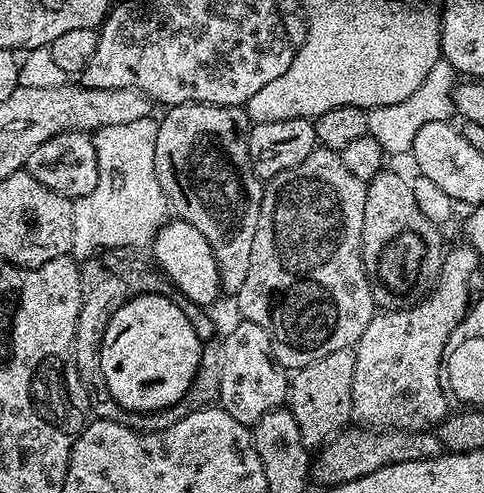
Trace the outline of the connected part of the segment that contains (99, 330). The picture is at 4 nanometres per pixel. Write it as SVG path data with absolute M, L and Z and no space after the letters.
M86 258L80 266L82 301L77 320L76 337L73 340L73 358L76 361L76 370L79 371L80 382L88 397L90 414L96 420L103 422L128 424L133 415L113 398L110 388L106 385L106 380L103 379L101 349L107 323L113 318L115 311L128 301L131 295L131 290L127 285L129 283L124 278L106 271L100 258Z

